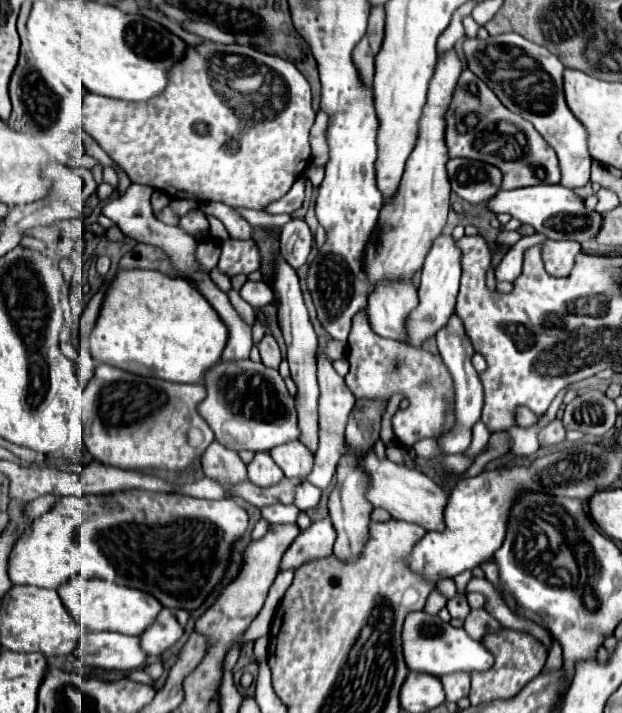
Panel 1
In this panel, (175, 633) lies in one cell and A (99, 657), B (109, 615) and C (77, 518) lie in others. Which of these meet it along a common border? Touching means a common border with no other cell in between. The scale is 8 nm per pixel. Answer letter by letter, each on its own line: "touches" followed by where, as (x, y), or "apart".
A: touches (142, 647)
B: touches (153, 623)
C: touches (168, 608)

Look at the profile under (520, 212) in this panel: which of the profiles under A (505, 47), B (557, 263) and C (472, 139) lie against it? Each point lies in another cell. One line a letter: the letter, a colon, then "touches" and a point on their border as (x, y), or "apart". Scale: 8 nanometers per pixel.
A: touches (566, 186)
B: touches (564, 239)
C: touches (530, 185)

